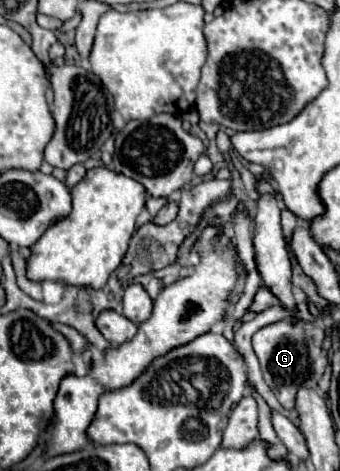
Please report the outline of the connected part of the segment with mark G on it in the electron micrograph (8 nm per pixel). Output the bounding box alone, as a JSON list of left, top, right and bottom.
[253,317,313,409]

